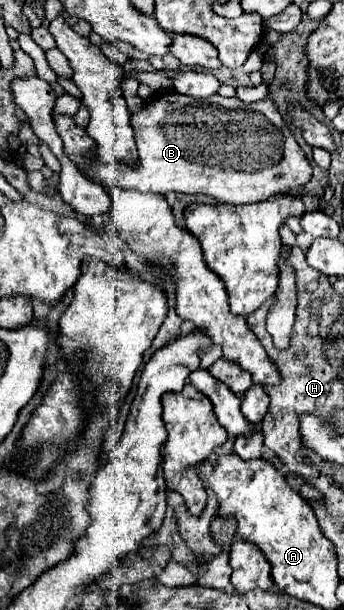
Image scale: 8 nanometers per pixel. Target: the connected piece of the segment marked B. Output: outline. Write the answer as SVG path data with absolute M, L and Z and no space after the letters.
M219 93L189 105L179 105L179 101L179 95L165 95L163 101L153 95L143 109L131 115L139 149L137 163L101 163L93 147L85 157L83 173L105 187L117 185L163 195L169 191L203 193L231 205L259 203L277 193L303 187L311 179L311 165L273 101L243 103L237 97L221 97Z

